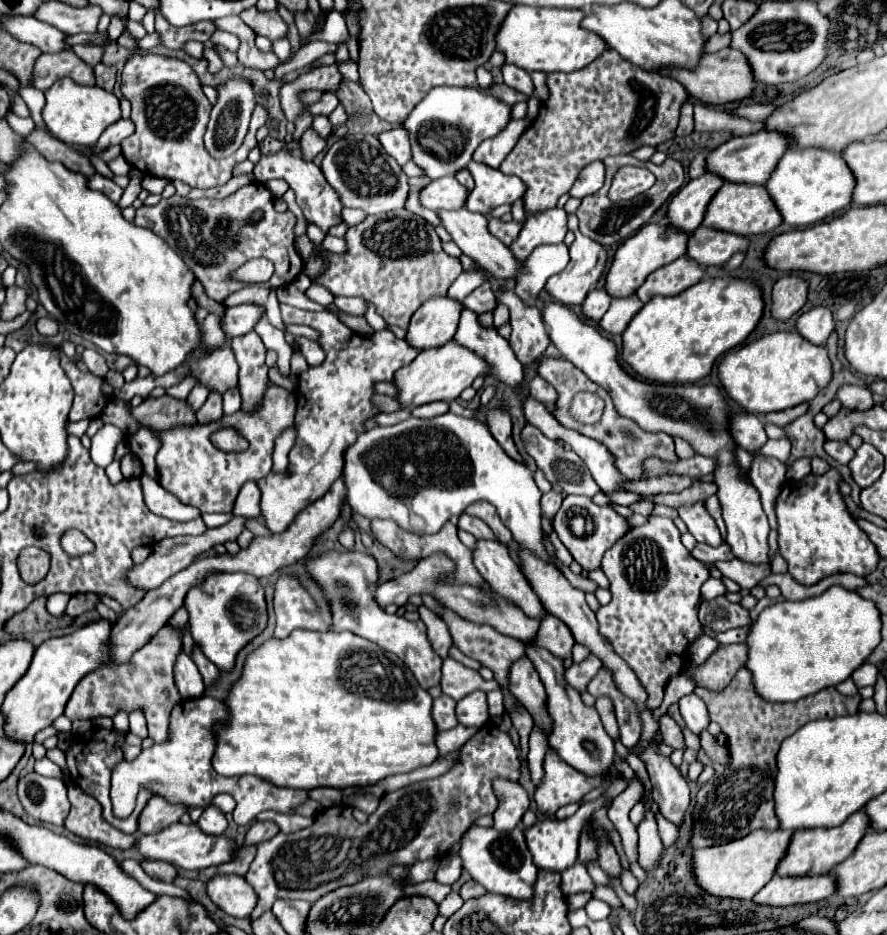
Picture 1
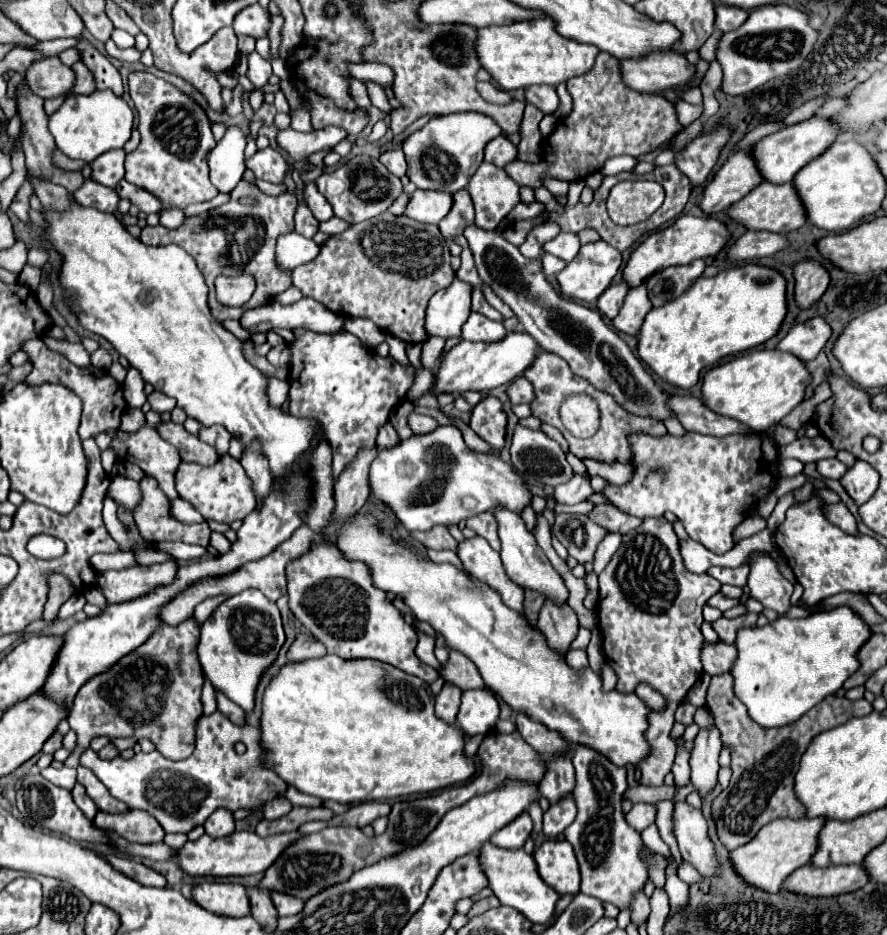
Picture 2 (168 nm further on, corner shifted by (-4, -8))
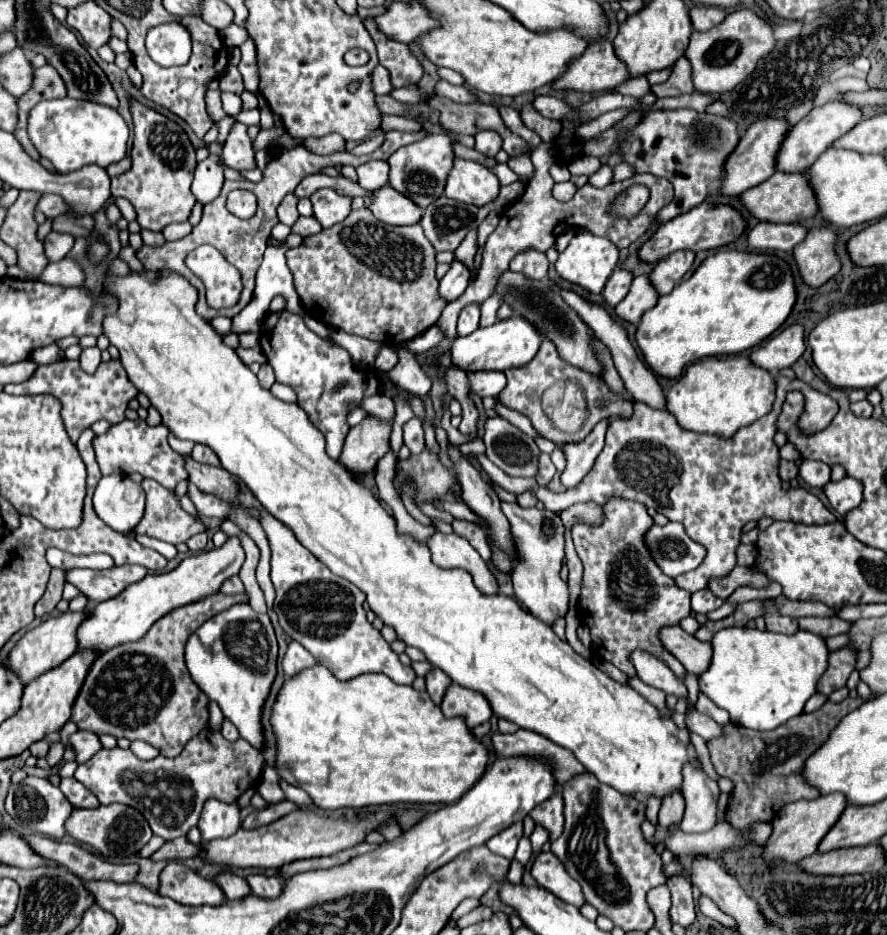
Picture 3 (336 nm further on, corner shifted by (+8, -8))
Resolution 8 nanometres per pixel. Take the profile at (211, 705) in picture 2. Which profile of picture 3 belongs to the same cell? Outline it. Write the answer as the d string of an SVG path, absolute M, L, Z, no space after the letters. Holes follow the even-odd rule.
M210 701L208 704L208 710L209 710L209 725L213 730L220 730L222 726L222 722L224 720L224 716L219 708L219 706L213 702Z

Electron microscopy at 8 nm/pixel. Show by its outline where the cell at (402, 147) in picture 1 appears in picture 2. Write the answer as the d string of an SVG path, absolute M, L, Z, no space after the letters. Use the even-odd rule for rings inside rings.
M400 148L382 154L380 162L388 168L388 172L392 172L398 178L402 178L406 174L406 160L404 160L404 152Z

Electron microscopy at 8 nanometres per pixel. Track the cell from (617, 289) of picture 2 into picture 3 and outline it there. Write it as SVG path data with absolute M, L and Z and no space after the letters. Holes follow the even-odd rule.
M616 270L616 272L608 278L608 282L606 282L604 290L602 290L604 304L606 304L608 308L614 308L614 306L626 296L630 284L632 284L632 274L626 272L626 270Z

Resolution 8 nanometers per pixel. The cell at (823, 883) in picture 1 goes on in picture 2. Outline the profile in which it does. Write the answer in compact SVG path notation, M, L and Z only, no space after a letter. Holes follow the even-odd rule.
M806 864L786 878L784 890L792 890L808 896L836 896L862 888L870 880L862 864L844 864L818 868Z

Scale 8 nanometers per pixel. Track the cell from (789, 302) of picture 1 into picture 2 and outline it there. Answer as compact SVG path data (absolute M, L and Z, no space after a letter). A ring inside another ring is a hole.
M802 260L794 266L796 288L794 296L800 308L810 308L828 288L830 274L828 270L816 260Z

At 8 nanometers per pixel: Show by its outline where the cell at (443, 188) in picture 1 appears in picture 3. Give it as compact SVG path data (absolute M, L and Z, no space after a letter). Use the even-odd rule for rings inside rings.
M384 186L378 190L370 210L376 214L378 220L384 220L386 224L394 224L394 226L418 224L422 216L420 206L414 204L404 194L396 192L392 186Z

